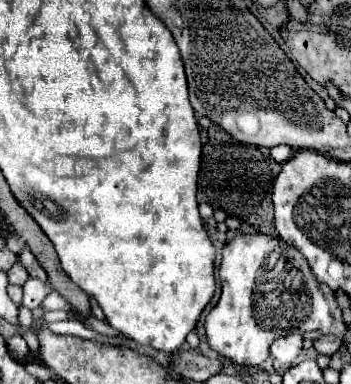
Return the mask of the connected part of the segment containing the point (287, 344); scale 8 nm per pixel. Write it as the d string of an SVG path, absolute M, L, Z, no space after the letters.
M288 335L288 337L276 339L274 345L270 347L270 353L276 361L280 361L284 365L290 365L300 355L302 341L304 341L302 335Z

